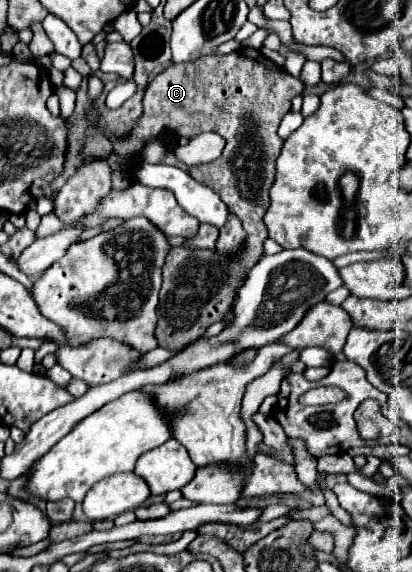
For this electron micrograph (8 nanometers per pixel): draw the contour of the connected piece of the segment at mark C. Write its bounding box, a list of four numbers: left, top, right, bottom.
[107,49,303,349]

